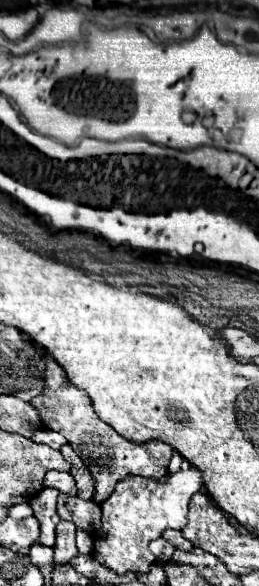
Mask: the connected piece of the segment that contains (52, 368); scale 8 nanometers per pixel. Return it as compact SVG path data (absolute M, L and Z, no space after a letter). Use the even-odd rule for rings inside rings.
M44 356L46 362L46 376L44 376L44 392L40 396L34 396L30 402L38 408L40 418L44 422L44 428L60 432L68 444L76 450L76 454L82 456L86 466L90 468L94 480L96 480L96 490L94 490L94 500L100 504L108 494L114 492L114 484L122 480L128 474L138 474L138 476L152 476L160 478L168 472L168 462L172 458L172 446L164 442L144 442L136 444L132 440L126 440L120 436L110 424L102 422L100 416L92 410L92 402L86 392L74 388L64 370L56 364L52 356Z

